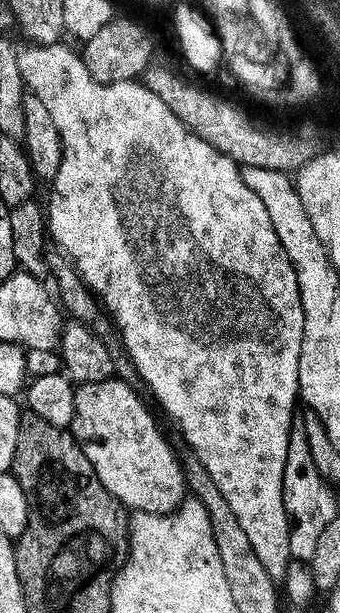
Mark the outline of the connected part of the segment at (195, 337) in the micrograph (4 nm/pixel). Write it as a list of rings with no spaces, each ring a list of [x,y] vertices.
[[[62,41],[54,42],[48,46],[27,44],[24,45],[24,50],[22,48],[18,51],[16,56],[24,87],[30,93],[35,94],[37,100],[41,100],[41,104],[45,104],[45,108],[49,108],[49,116],[53,116],[53,124],[57,124],[57,132],[61,136],[61,148],[63,149],[61,152],[61,168],[57,168],[55,178],[49,182],[51,195],[48,196],[47,202],[45,201],[45,226],[49,231],[50,241],[52,243],[55,241],[68,254],[64,255],[75,267],[76,272],[83,277],[83,283],[87,285],[88,290],[92,291],[101,303],[102,309],[109,315],[114,329],[115,326],[119,329],[119,338],[123,341],[123,346],[127,349],[127,354],[131,357],[136,372],[143,377],[144,384],[151,389],[151,394],[159,401],[160,408],[179,425],[179,430],[183,433],[188,448],[191,449],[190,453],[203,465],[205,472],[209,472],[209,476],[213,476],[213,484],[217,484],[221,496],[225,496],[229,508],[233,508],[233,516],[237,516],[237,524],[241,524],[245,536],[249,536],[249,544],[253,544],[253,552],[257,552],[257,560],[261,560],[261,564],[265,566],[265,572],[269,572],[271,579],[281,580],[286,576],[288,565],[292,561],[289,550],[289,520],[286,516],[285,504],[282,502],[282,473],[285,472],[291,421],[297,410],[295,409],[295,402],[297,403],[299,398],[299,357],[301,356],[301,336],[305,328],[305,312],[301,308],[301,292],[297,284],[297,272],[293,272],[293,264],[289,260],[289,256],[285,256],[285,248],[281,248],[281,240],[277,240],[277,232],[273,232],[273,220],[269,220],[269,212],[265,212],[265,204],[261,204],[257,192],[253,192],[253,188],[249,188],[249,184],[245,184],[243,171],[232,158],[217,152],[217,148],[213,148],[208,142],[201,140],[201,136],[197,136],[192,130],[188,130],[185,124],[181,124],[181,120],[177,120],[177,116],[173,116],[173,112],[167,107],[165,100],[161,100],[153,92],[149,92],[149,88],[143,85],[142,81],[132,80],[101,84],[97,80],[93,80],[93,76],[89,76],[89,68],[85,68],[82,57],[76,51],[74,54],[69,47],[63,45]]]

